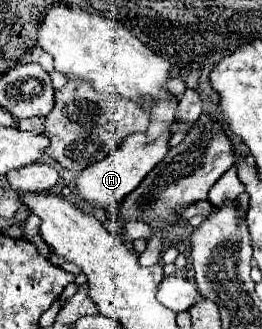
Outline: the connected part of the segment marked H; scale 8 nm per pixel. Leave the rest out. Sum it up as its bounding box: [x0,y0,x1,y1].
[76,96,178,204]

